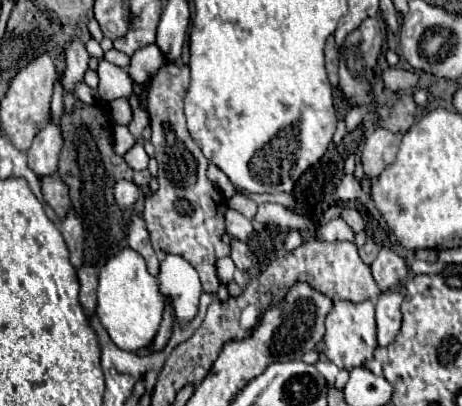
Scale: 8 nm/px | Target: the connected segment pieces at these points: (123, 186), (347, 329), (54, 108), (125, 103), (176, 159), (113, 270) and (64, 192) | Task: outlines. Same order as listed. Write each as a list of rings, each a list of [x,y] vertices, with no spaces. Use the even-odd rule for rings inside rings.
[[[119,180],[115,184],[115,202],[121,210],[129,210],[133,208],[135,200],[139,196],[139,188],[133,184],[133,182],[127,182],[127,180]]]
[[[337,302],[327,316],[327,332],[325,332],[325,356],[339,368],[339,370],[353,370],[363,366],[367,360],[373,360],[373,352],[377,350],[377,336],[375,336],[375,308],[373,304],[349,304]]]
[[[57,80],[55,84],[55,92],[53,92],[53,100],[51,100],[51,116],[53,116],[53,124],[59,126],[59,120],[63,116],[63,88]]]
[[[117,98],[117,100],[111,100],[107,104],[109,108],[109,116],[115,124],[129,124],[131,120],[131,106],[129,106],[129,100],[127,98]]]
[[[163,64],[159,72],[153,76],[149,90],[147,90],[147,112],[151,116],[151,144],[155,146],[155,158],[159,162],[159,190],[145,202],[143,210],[143,220],[147,224],[151,244],[157,252],[165,254],[179,254],[193,268],[199,272],[203,292],[209,296],[217,294],[219,280],[215,274],[215,260],[221,256],[229,256],[231,246],[223,240],[225,236],[225,210],[227,210],[227,200],[223,194],[209,182],[207,178],[207,158],[203,156],[199,144],[189,136],[187,124],[185,124],[185,114],[183,114],[183,96],[189,86],[189,68],[187,66],[175,66],[175,64]]]
[[[125,248],[117,252],[117,256],[113,256],[113,260],[105,264],[105,268],[101,268],[97,298],[97,316],[115,346],[127,352],[137,352],[153,342],[163,320],[165,304],[159,294],[157,278],[147,272],[145,260],[141,260],[137,252]]]
[[[47,176],[41,178],[41,190],[43,190],[43,198],[45,202],[57,212],[57,216],[63,220],[71,208],[69,202],[69,190],[65,188],[65,184],[59,180],[59,176]]]

